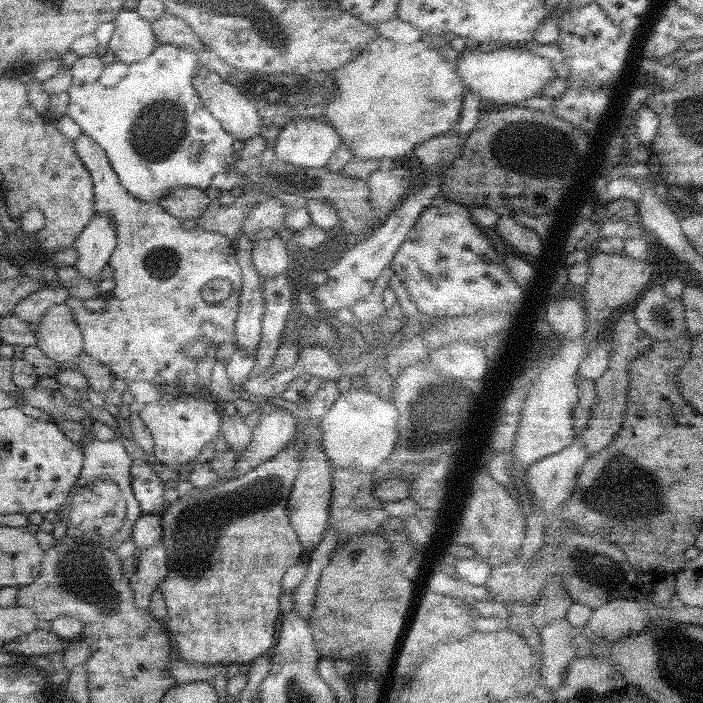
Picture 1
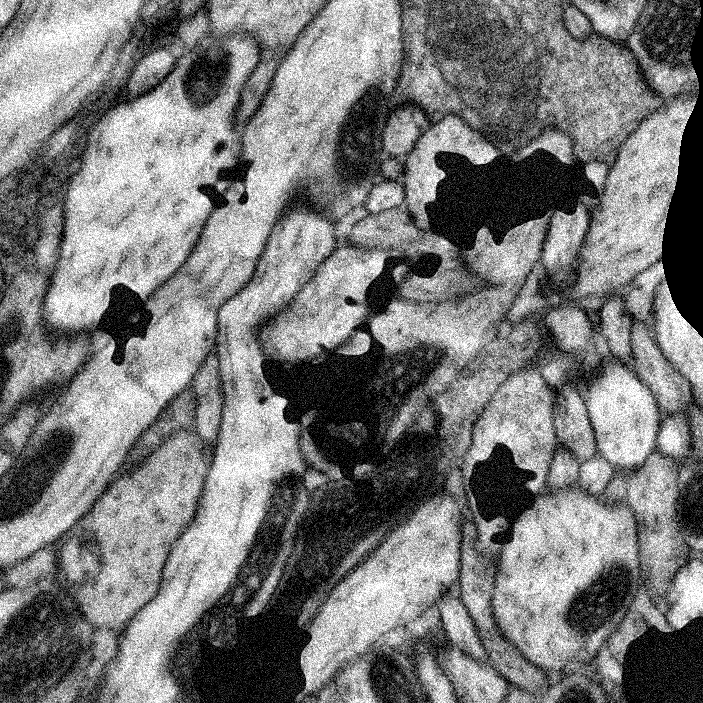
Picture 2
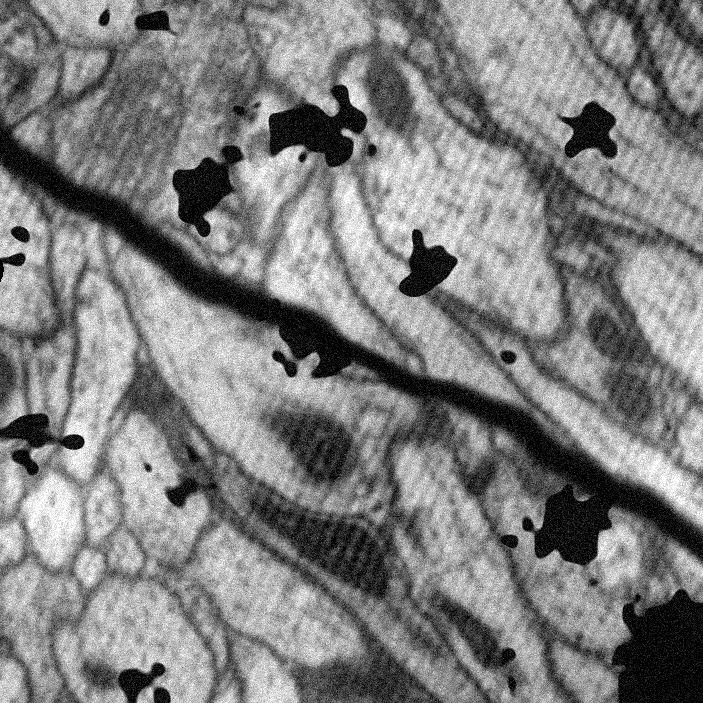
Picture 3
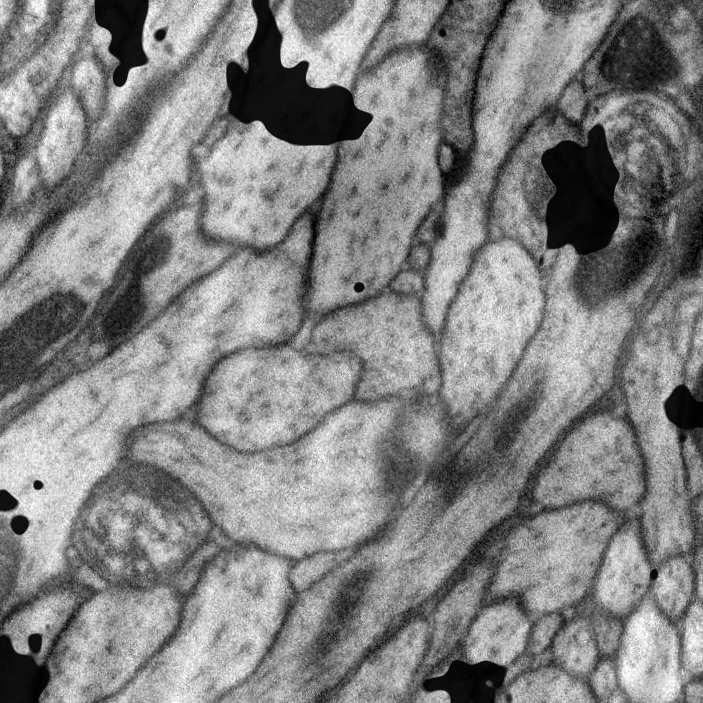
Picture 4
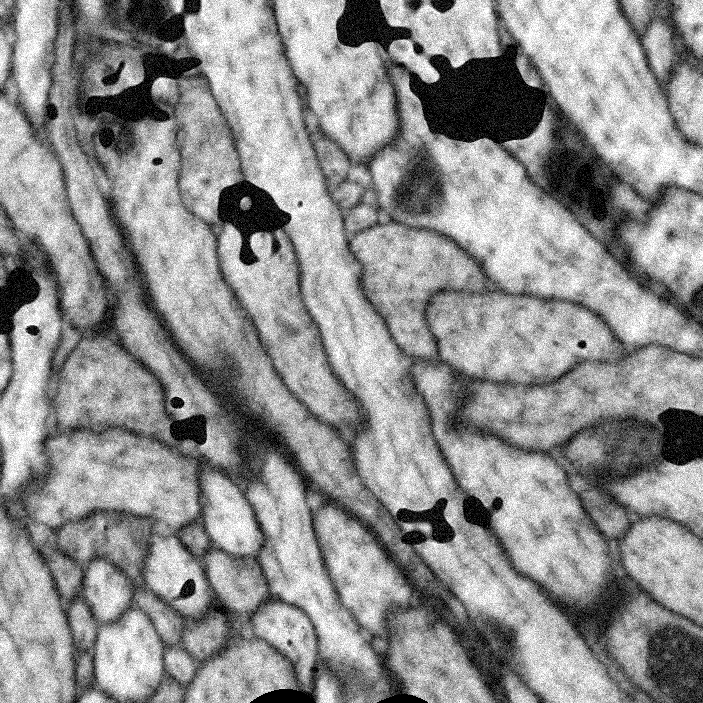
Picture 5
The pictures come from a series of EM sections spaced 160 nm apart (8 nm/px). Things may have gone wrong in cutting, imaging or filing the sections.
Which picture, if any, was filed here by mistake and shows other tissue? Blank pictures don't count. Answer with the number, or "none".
1

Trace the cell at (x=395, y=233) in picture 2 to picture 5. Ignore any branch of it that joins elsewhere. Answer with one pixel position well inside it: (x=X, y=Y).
(x=403, y=267)

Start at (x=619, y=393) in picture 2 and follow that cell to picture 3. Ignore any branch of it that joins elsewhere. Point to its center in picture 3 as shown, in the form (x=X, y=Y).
(x=54, y=508)

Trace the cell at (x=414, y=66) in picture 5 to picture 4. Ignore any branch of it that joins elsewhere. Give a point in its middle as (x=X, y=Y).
(x=275, y=161)

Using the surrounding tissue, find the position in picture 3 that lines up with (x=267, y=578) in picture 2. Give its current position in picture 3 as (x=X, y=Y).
(x=420, y=601)

